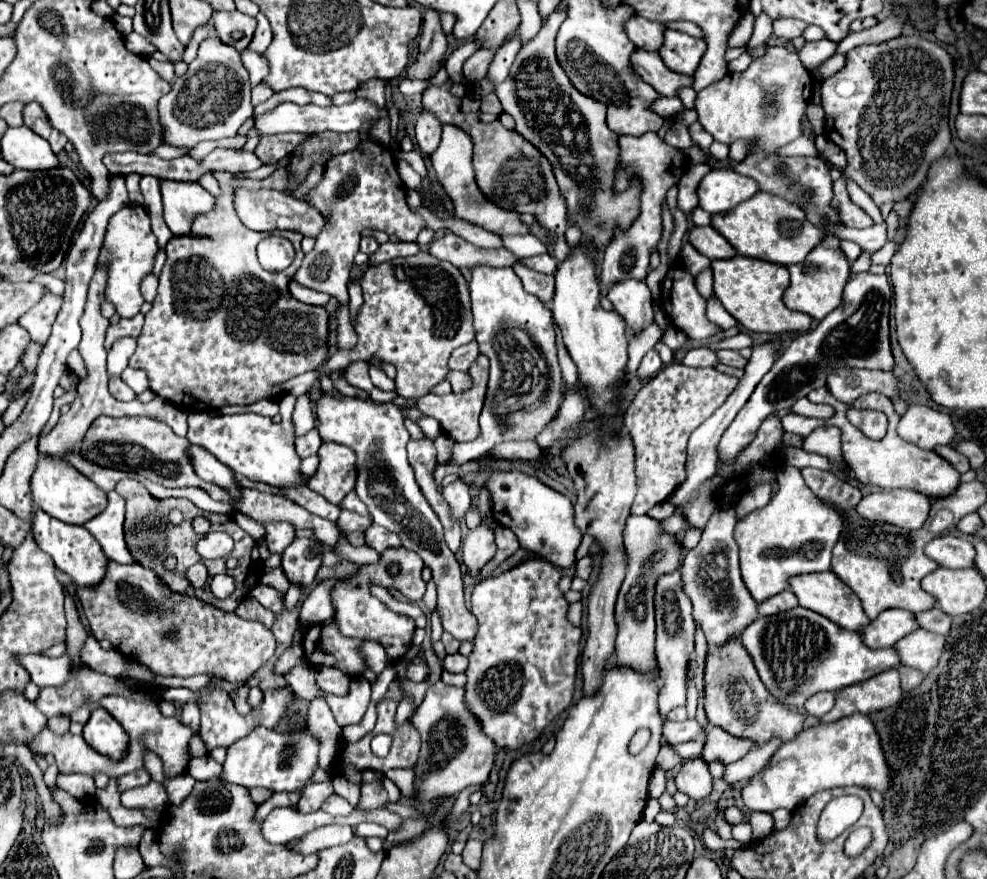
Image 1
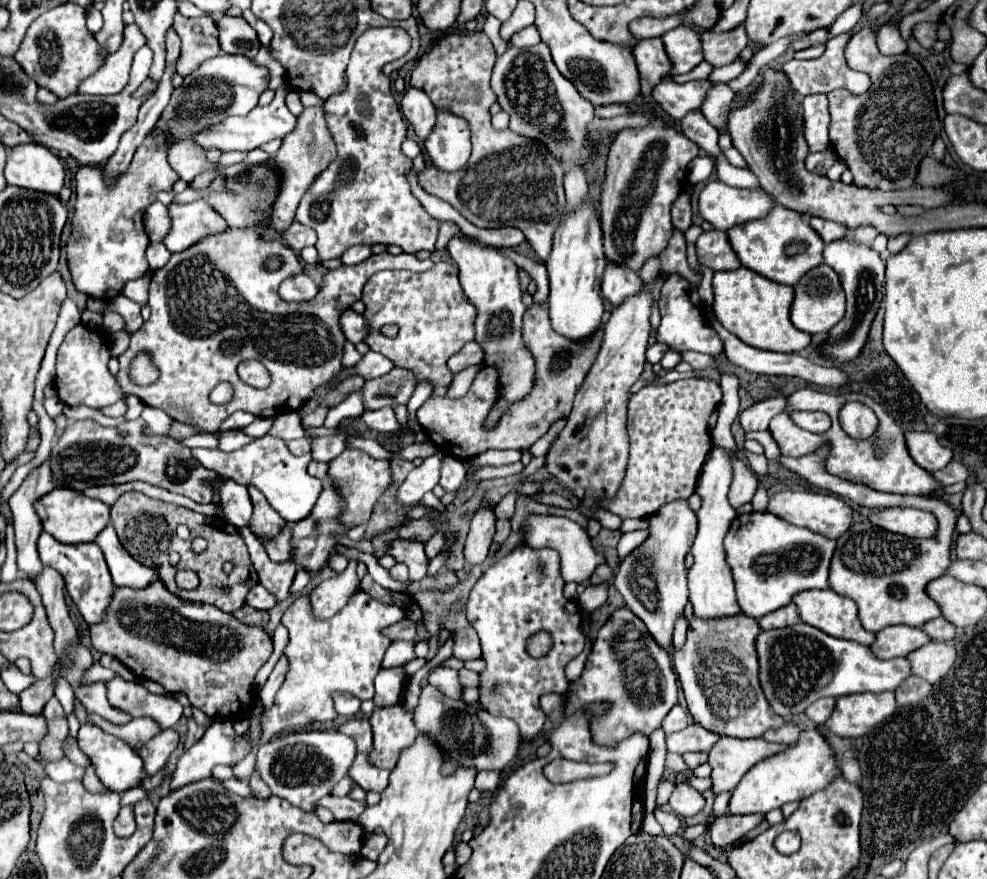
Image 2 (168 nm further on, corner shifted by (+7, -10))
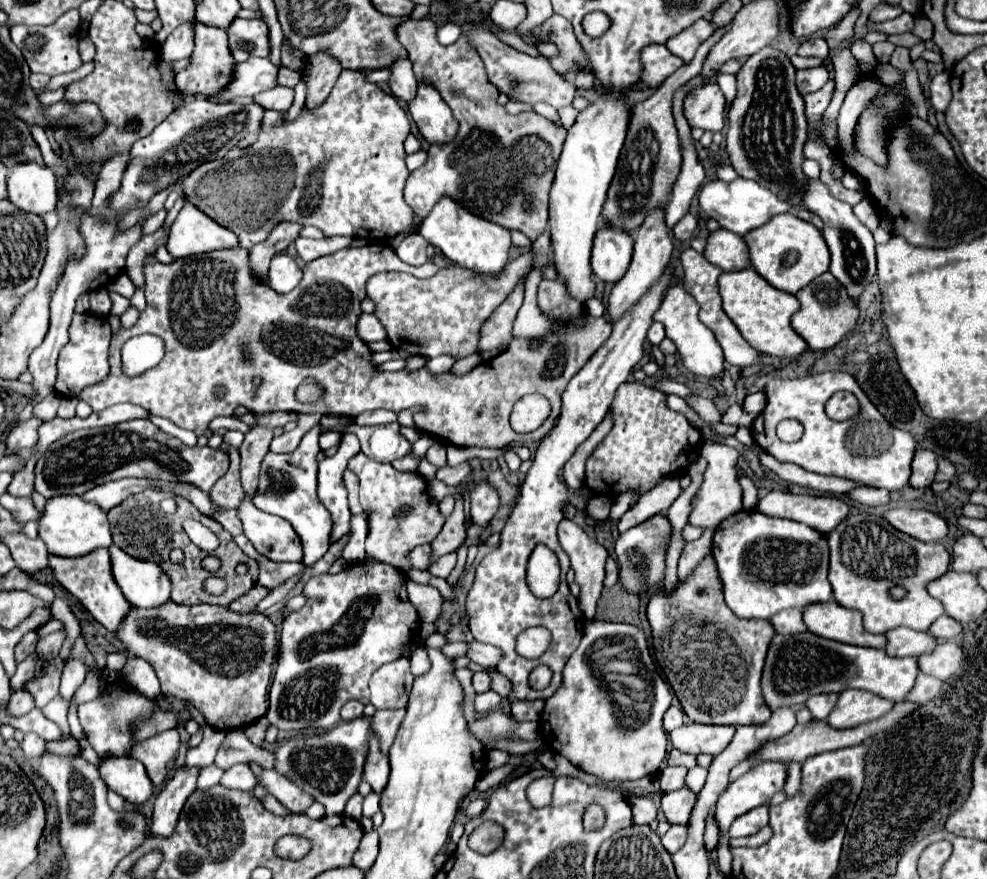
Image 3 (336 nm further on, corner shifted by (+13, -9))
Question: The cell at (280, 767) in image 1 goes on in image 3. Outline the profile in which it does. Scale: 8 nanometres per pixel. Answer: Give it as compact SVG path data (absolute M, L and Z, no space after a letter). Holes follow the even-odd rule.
M360 717L348 723L338 723L324 735L294 737L280 747L276 753L276 771L290 777L300 789L310 793L316 801L326 807L326 815L342 815L348 799L358 793L358 785L364 773L364 761L368 757L368 737L372 725L368 717Z

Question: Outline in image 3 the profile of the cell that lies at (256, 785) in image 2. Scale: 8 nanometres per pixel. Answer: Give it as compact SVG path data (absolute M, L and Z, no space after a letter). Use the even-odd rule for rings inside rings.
M266 716L261 717L258 721L248 725L244 730L245 735L254 743L257 747L262 747L262 743L265 740L265 733L269 726L269 721Z

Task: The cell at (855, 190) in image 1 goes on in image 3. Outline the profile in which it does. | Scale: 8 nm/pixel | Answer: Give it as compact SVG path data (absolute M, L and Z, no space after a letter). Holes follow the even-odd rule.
M694 77L688 85L678 89L676 95L674 95L674 119L676 119L678 135L680 135L680 141L682 141L682 169L680 169L678 181L672 189L672 199L666 207L666 225L668 225L668 229L672 229L684 217L684 213L688 213L690 199L694 197L694 193L698 191L698 187L704 179L704 167L698 163L696 149L694 149L694 139L690 135L690 125L688 125L684 113L682 113L684 93L688 89L700 87L700 85L702 85L702 77Z

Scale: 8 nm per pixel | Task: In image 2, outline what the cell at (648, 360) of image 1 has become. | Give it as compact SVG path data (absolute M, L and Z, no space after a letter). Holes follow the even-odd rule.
M654 342L652 346L648 346L648 352L646 352L646 362L650 362L650 364L656 364L656 362L660 362L662 360L662 356L664 356L664 352L666 352L666 344L662 344L662 342Z

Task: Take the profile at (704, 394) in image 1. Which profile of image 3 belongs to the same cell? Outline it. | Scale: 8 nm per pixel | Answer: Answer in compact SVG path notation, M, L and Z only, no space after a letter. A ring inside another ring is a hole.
M624 381L620 385L620 389L616 391L610 411L612 411L612 421L614 421L612 431L598 443L598 447L592 451L592 455L586 461L586 487L590 491L604 493L608 497L616 497L618 493L634 487L634 489L638 489L638 493L644 493L644 491L652 489L656 483L660 483L660 479L664 475L680 471L680 469L684 471L684 469L688 469L690 463L696 461L696 457L700 453L700 435L686 421L686 417L668 409L666 395L662 391L646 387L638 381ZM684 451L686 451L686 463L676 463L676 457Z

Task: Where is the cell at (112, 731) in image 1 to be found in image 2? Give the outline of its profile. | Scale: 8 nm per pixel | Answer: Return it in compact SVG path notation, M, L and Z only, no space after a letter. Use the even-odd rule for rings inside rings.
M88 722L88 724L82 724L80 726L80 732L78 732L78 746L84 754L88 754L92 766L96 768L96 776L102 780L104 786L116 790L116 792L124 792L128 788L134 788L140 784L140 780L146 776L144 772L144 764L142 764L142 758L120 738L112 736L112 734L106 734L100 726Z

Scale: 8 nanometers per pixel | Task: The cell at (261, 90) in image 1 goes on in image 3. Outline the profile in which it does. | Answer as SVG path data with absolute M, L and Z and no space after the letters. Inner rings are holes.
M274 87L270 91L264 91L264 93L258 93L254 97L256 103L264 105L264 109L274 109L274 111L288 111L292 101L294 101L294 91L288 89L288 87Z

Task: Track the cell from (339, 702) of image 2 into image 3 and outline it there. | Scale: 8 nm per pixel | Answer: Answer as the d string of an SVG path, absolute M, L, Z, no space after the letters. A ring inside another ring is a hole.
M348 701L342 707L342 721L358 719L358 717L362 717L362 711L364 711L364 703L360 703L360 701Z

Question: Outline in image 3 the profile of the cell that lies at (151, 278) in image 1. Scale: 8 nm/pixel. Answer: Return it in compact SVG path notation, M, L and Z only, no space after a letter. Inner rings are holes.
M122 273L120 277L116 277L116 279L110 283L110 289L118 291L120 295L124 295L124 297L128 297L128 299L134 295L134 283L130 281L130 277L128 277L126 273Z

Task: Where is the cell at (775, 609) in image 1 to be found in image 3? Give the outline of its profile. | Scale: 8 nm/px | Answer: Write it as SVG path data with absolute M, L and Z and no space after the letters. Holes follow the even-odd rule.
M784 609L772 619L776 633L804 633L806 625L802 621L802 609Z

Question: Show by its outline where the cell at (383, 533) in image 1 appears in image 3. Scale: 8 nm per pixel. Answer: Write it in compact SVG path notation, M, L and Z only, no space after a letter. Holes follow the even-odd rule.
M460 493L454 495L456 507L452 511L452 515L446 519L442 533L432 541L432 561L436 561L438 557L446 555L448 551L456 551L460 547L460 543L466 539L466 525L464 525L464 499Z

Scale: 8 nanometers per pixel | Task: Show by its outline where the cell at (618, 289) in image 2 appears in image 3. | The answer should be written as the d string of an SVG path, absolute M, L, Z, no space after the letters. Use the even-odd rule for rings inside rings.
M600 225L594 237L594 247L592 247L592 271L600 281L606 283L616 283L622 279L622 275L628 269L628 263L632 259L632 233L624 233L624 229L612 229L612 225Z

